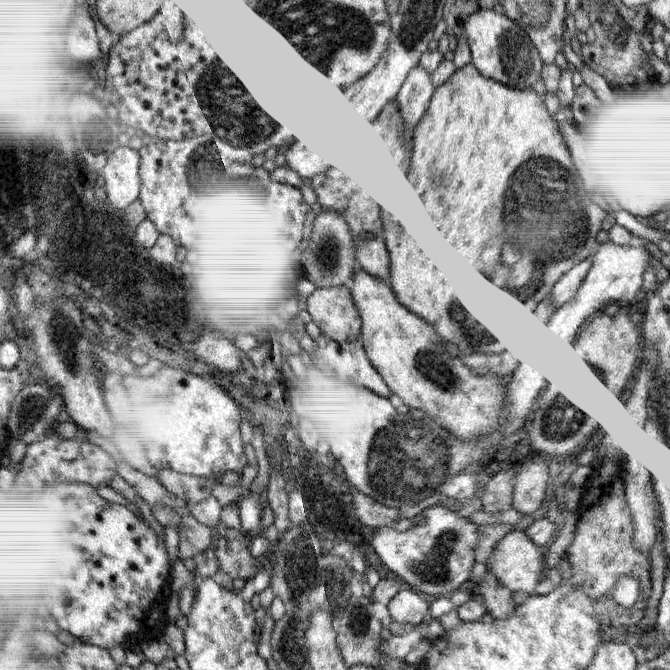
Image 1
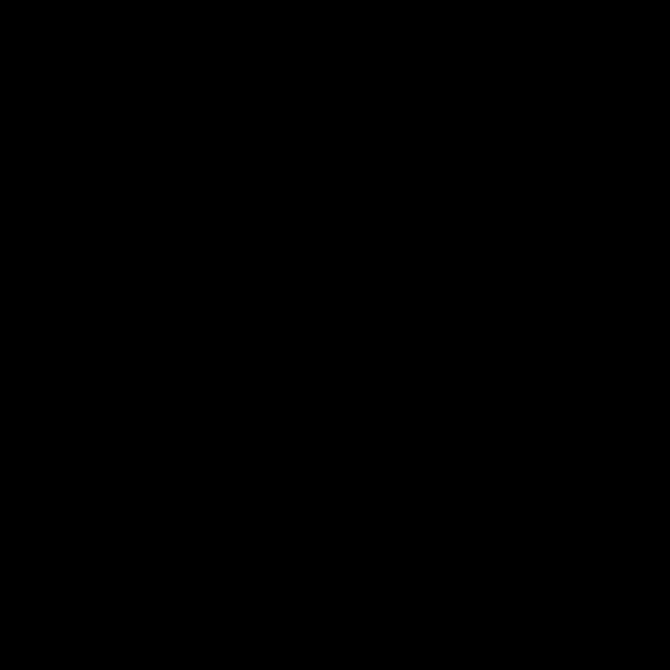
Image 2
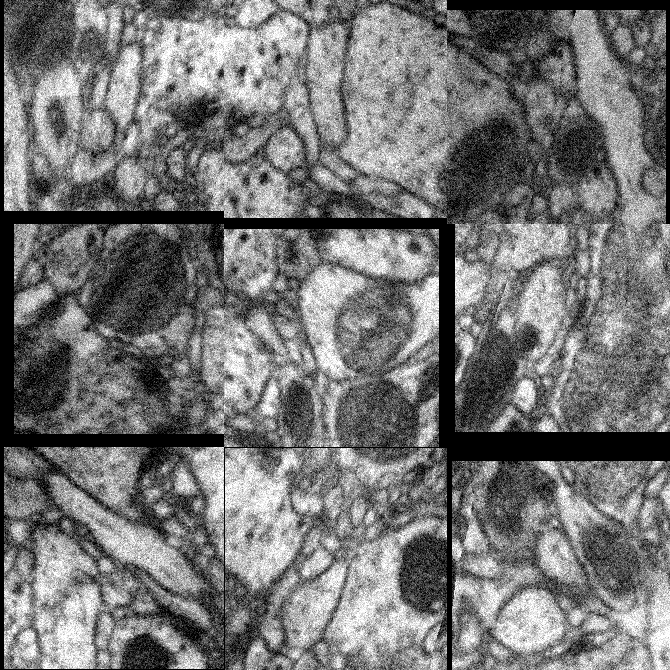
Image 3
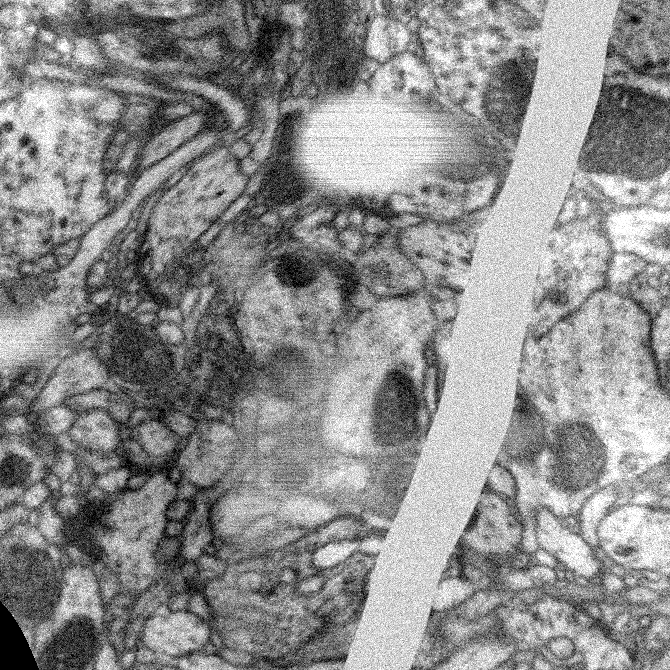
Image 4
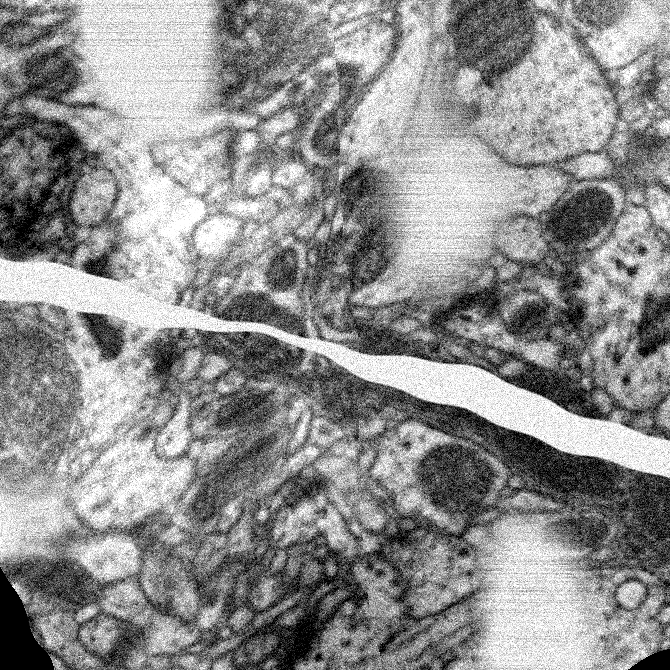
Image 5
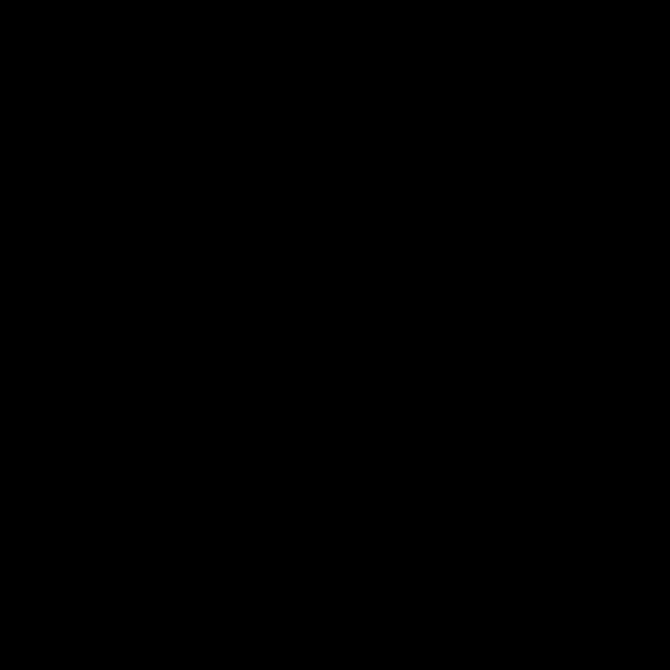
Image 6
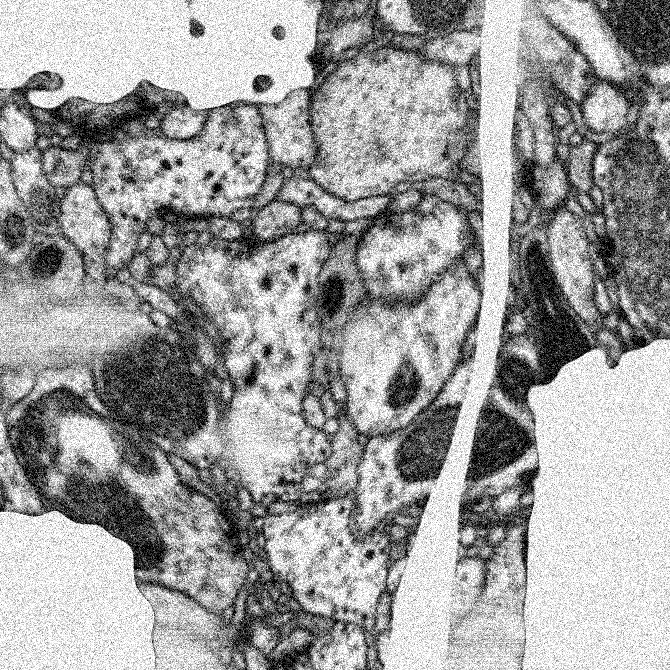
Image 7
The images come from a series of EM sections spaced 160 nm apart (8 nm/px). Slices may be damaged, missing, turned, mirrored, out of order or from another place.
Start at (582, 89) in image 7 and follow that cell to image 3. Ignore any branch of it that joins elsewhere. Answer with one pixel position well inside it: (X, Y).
(564, 25)

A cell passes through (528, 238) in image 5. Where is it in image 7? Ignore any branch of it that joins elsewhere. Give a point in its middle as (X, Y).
(275, 220)

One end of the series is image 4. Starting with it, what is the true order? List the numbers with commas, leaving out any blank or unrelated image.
4, 1, 5, 3, 7

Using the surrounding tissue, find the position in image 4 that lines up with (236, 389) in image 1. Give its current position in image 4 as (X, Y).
(221, 219)

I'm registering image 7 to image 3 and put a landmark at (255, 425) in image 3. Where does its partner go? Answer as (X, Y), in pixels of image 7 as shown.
(304, 497)

